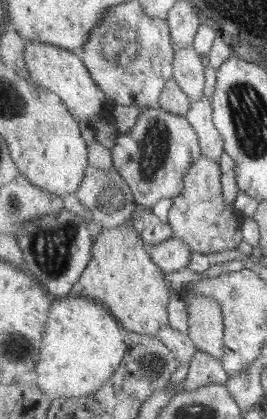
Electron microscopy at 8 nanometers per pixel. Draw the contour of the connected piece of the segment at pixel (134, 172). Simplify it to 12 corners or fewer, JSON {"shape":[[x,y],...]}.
{"shape":[[148,107],[120,132],[113,167],[151,208],[202,157],[188,117]]}

